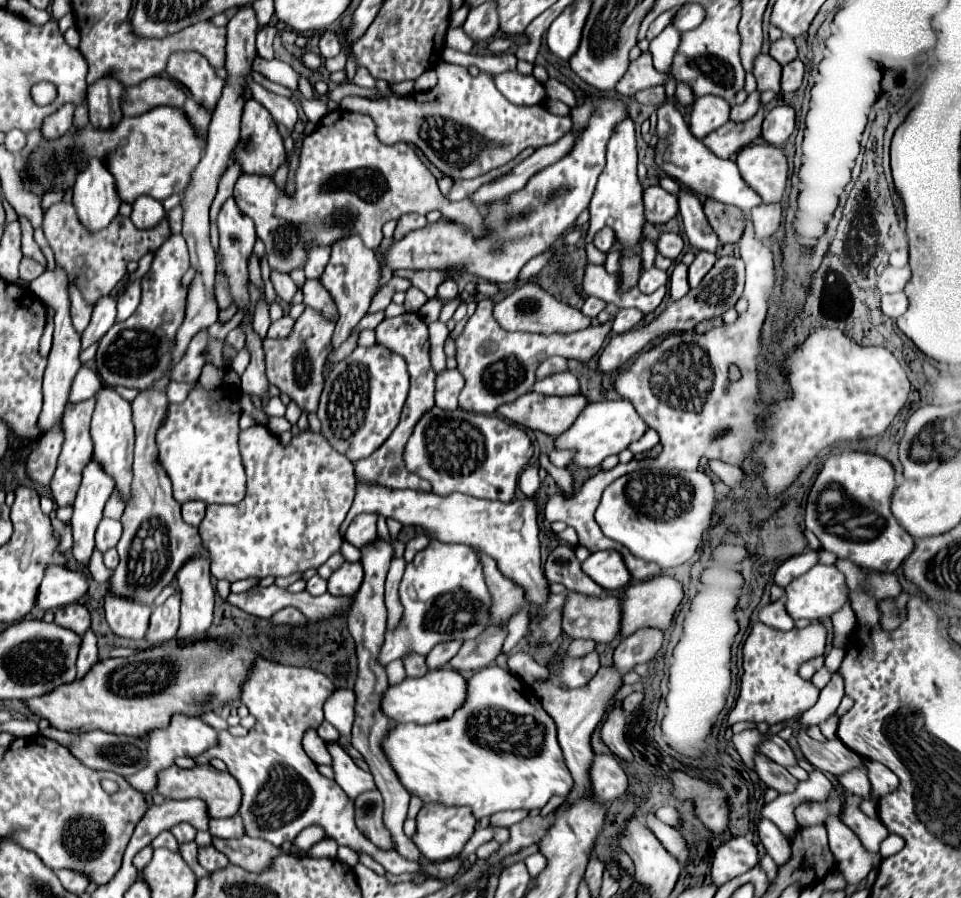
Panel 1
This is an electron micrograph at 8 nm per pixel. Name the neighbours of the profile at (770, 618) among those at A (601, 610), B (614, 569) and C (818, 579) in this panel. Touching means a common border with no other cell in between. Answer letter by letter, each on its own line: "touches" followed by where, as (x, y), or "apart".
A: apart
B: apart
C: touches (787, 610)

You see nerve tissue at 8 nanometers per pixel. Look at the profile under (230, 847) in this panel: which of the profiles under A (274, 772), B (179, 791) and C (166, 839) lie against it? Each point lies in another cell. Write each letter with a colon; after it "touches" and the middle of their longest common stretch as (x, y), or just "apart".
A: touches (264, 840)
B: apart
C: apart

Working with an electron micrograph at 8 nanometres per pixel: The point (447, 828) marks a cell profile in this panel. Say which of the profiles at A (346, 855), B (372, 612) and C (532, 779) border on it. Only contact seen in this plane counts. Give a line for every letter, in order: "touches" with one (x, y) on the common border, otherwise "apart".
A: apart
B: touches (416, 847)
C: touches (455, 805)

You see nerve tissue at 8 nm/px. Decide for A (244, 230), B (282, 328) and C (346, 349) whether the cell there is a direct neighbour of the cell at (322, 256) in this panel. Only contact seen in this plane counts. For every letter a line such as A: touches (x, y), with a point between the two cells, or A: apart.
A: apart
B: apart
C: apart

